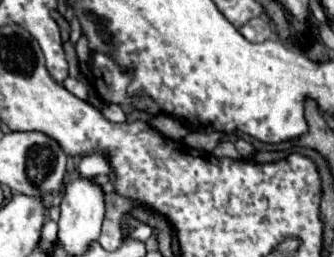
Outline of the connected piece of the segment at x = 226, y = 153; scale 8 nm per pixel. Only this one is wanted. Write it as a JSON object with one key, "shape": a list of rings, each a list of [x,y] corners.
{"shape":[[[229,140],[219,142],[219,144],[217,144],[217,148],[213,150],[213,154],[215,154],[215,156],[219,156],[219,158],[233,158],[233,160],[239,160],[239,158],[241,158],[241,156],[237,154],[237,150],[235,150],[233,142],[229,142]]]}

